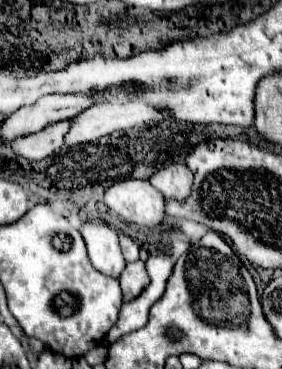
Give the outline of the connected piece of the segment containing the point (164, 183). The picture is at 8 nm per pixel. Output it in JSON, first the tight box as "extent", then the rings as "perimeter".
{"extent":[149,163,193,201],"perimeter":[[[171,163],[159,169],[159,173],[153,173],[153,177],[149,177],[149,183],[159,189],[165,199],[185,201],[193,187],[193,173],[183,163]]]}

